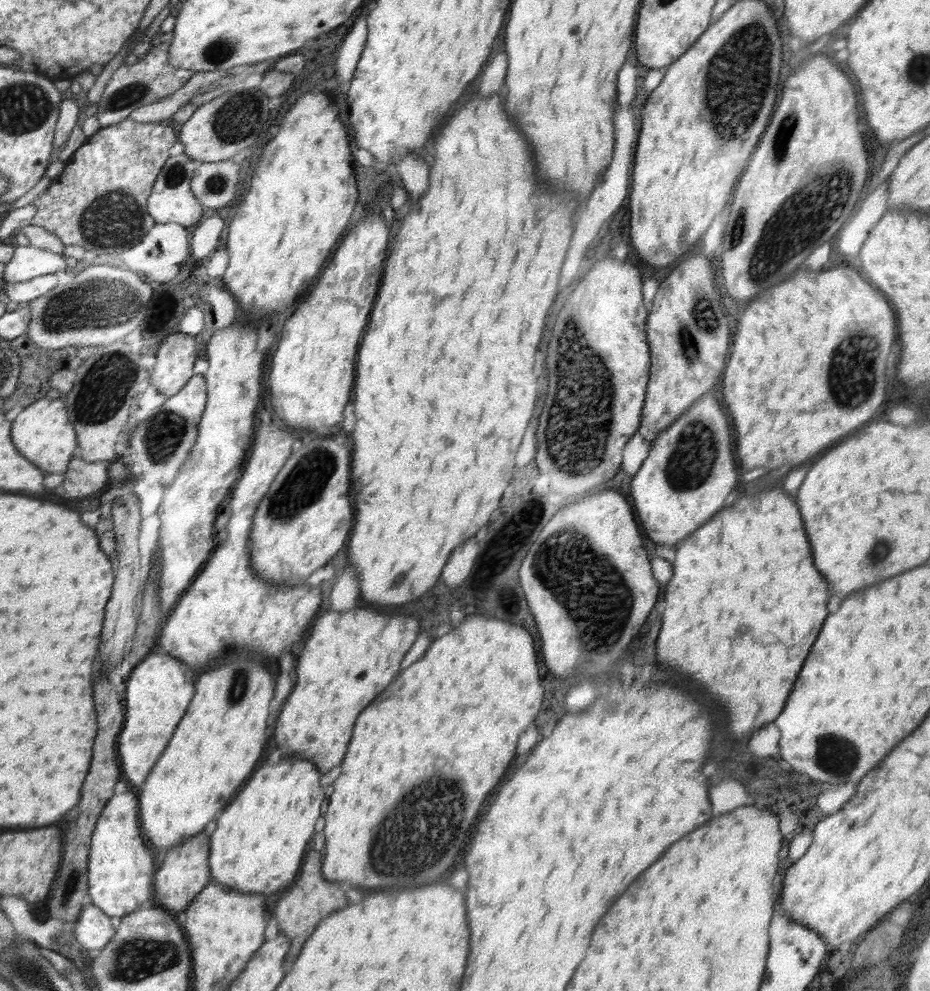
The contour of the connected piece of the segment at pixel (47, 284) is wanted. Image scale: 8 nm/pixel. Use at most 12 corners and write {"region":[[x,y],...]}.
{"region":[[56,273],[6,282],[10,302],[26,303],[58,288]]}

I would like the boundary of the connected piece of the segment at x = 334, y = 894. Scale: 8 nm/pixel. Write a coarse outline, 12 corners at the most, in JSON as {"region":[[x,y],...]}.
{"region":[[311,850],[299,878],[282,891],[278,931],[292,942],[288,974],[320,920],[340,908],[346,894],[325,880],[323,856]]}

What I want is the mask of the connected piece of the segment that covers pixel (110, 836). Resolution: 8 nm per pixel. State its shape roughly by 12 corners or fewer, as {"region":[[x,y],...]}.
{"region":[[132,792],[92,843],[92,905],[131,915],[154,890]]}

